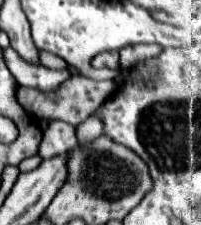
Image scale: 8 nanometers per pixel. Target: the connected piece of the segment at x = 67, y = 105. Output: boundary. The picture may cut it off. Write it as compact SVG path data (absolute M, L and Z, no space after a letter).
M71 76L69 80L65 80L59 88L55 88L53 92L41 92L32 88L19 86L17 88L17 100L19 104L29 112L33 114L37 119L46 119L49 121L63 120L71 126L79 126L85 118L89 118L89 114L99 106L103 104L103 100L115 90L115 82L113 80L103 80L103 82L95 82L95 80L89 80L85 76Z

